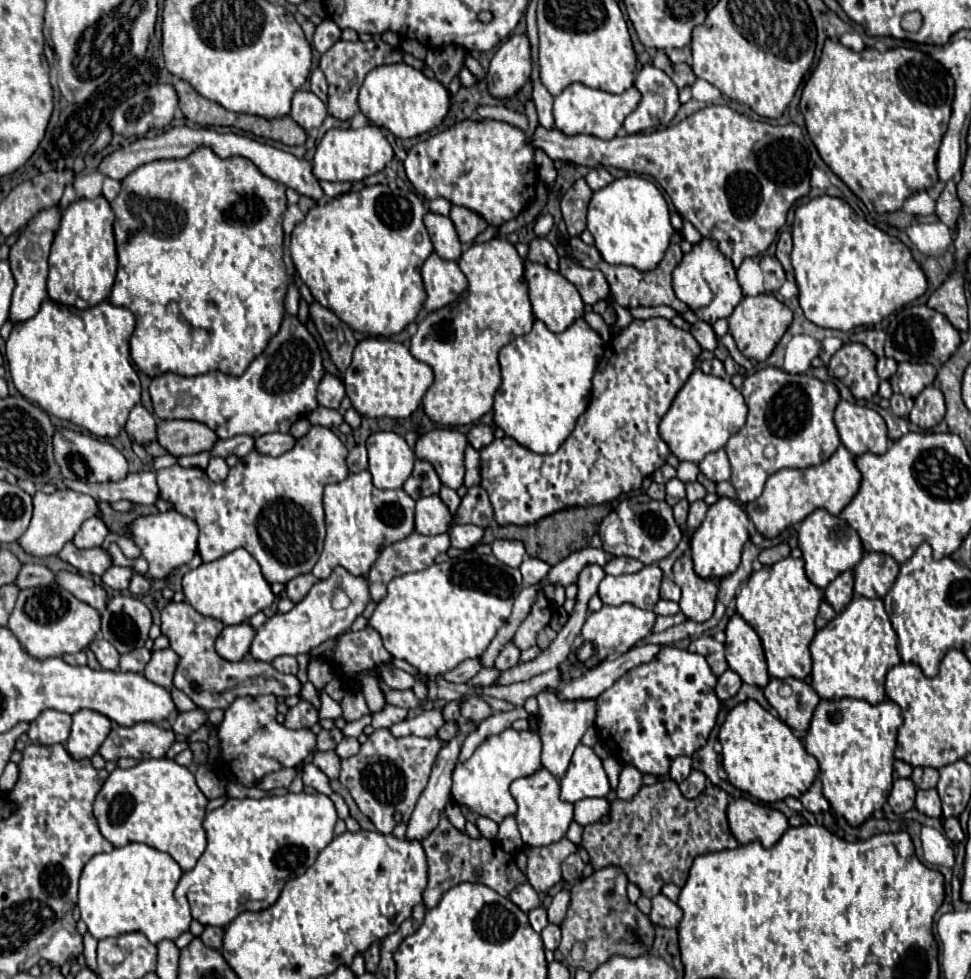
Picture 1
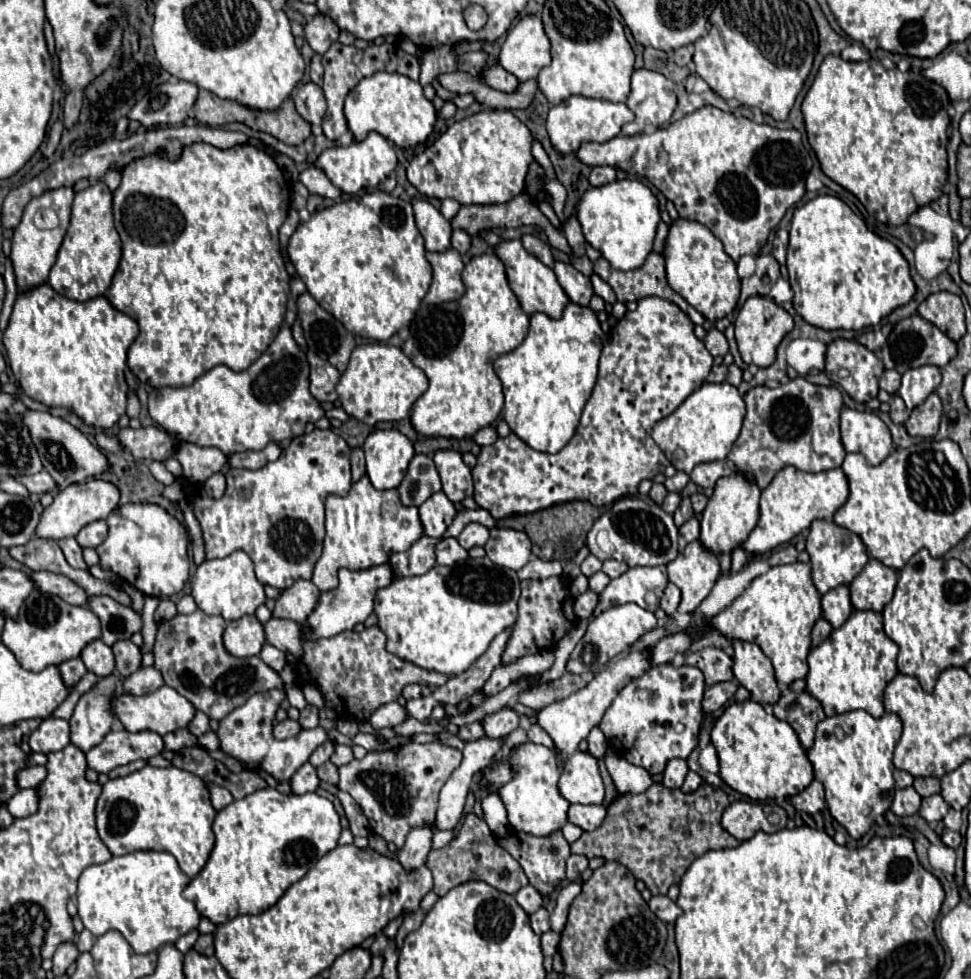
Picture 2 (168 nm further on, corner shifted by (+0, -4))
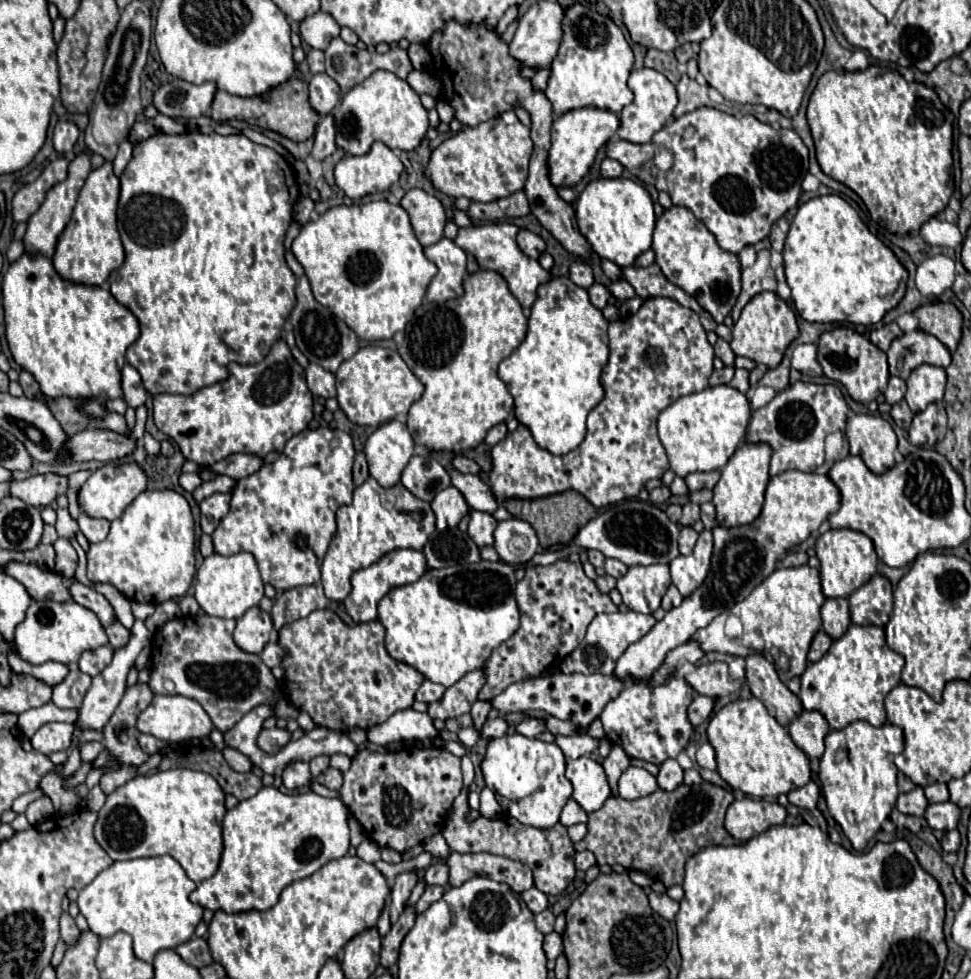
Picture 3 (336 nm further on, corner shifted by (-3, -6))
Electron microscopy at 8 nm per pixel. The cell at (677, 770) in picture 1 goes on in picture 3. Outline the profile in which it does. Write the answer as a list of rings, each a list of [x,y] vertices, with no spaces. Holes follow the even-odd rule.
[[[668,758],[660,764],[660,772],[658,772],[656,780],[662,790],[672,790],[682,784],[682,776],[684,776],[684,770],[680,768],[680,764],[676,760]]]

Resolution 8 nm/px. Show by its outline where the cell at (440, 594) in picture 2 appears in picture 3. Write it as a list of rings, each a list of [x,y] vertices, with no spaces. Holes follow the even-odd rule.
[[[482,560],[478,564],[468,564],[468,568],[430,568],[420,580],[392,588],[378,602],[378,620],[386,628],[388,654],[398,662],[410,664],[430,682],[438,682],[446,688],[456,684],[464,674],[482,668],[492,650],[518,630],[520,612],[516,606],[514,588],[514,568],[504,562]]]

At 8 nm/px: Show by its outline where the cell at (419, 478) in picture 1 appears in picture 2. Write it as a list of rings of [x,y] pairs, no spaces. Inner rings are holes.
[[[415,454],[397,490],[405,506],[421,506],[431,494],[439,492],[441,480],[431,456]]]

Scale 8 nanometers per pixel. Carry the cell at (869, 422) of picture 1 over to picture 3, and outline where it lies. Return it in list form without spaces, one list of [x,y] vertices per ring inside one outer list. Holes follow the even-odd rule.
[[[852,414],[846,424],[850,454],[860,456],[874,474],[884,474],[896,464],[894,454],[898,448],[892,426],[874,414]]]

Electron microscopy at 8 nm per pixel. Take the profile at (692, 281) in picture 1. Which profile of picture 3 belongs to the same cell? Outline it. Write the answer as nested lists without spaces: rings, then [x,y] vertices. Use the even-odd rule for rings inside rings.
[[[672,206],[662,212],[662,216],[656,220],[652,250],[656,254],[654,262],[660,266],[662,274],[672,284],[694,296],[696,302],[710,312],[716,322],[722,322],[730,314],[740,294],[740,260],[736,254],[722,250],[710,230],[696,220],[688,208]]]

